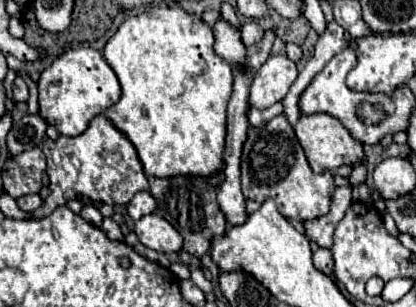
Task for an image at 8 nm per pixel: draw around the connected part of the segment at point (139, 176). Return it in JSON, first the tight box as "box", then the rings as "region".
{"box":[34,115,148,219],"region":[[[106,115],[94,117],[90,127],[78,137],[60,135],[56,141],[46,139],[42,143],[42,151],[48,161],[46,173],[50,177],[52,193],[44,201],[44,207],[34,213],[36,219],[50,215],[56,207],[64,205],[76,195],[86,195],[92,201],[102,201],[106,205],[126,205],[136,191],[148,189],[148,179],[136,147]]]}

